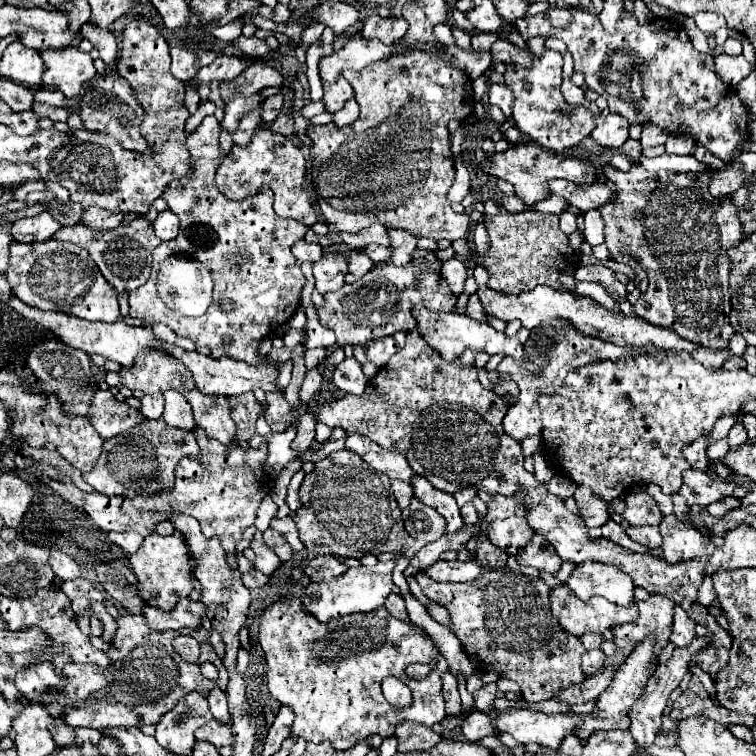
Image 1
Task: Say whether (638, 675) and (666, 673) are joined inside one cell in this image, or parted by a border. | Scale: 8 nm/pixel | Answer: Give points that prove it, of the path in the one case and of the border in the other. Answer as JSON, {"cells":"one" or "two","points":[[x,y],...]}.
{"cells":"two","points":[[629,729],[631,725],[629,712],[639,701],[639,698],[643,696],[643,692],[649,683],[649,678],[655,673],[655,665]]}

